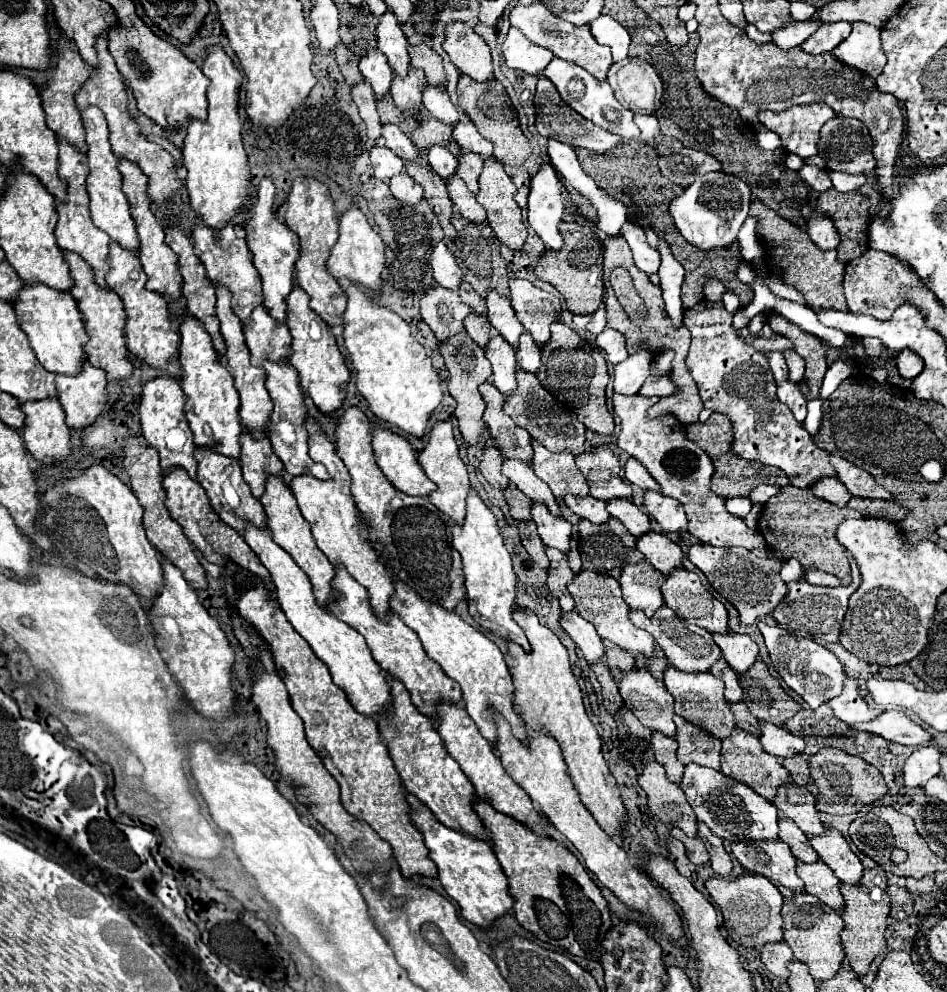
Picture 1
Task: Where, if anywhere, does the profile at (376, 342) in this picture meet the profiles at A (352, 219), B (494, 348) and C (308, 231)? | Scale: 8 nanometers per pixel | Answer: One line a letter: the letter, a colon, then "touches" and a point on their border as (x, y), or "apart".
A: touches (358, 283)
B: apart
C: touches (345, 307)

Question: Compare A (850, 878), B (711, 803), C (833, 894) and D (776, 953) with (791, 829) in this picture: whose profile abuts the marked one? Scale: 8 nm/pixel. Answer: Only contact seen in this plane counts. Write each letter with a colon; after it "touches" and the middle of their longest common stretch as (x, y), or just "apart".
A: touches (813, 848)
B: touches (778, 828)
C: touches (808, 862)
D: apart

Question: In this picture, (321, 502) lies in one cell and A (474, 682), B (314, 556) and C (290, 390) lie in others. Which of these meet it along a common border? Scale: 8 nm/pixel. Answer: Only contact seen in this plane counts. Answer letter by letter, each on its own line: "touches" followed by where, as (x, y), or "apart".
A: touches (392, 593)
B: touches (309, 526)
C: touches (311, 458)

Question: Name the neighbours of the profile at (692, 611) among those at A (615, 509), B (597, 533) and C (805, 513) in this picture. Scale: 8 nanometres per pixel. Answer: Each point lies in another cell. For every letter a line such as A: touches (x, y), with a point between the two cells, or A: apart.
A: apart
B: apart
C: apart

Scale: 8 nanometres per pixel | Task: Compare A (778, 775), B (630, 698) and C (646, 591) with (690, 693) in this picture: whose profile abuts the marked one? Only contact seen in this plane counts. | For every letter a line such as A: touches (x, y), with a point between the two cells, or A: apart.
A: touches (729, 735)
B: touches (671, 695)
C: apart

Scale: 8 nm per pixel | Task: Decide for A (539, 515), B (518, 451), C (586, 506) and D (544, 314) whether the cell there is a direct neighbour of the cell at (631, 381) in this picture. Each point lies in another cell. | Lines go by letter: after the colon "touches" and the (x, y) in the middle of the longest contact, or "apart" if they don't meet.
A: apart
B: apart
C: apart
D: apart

